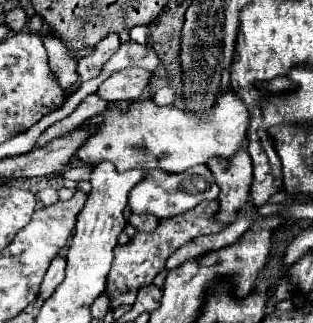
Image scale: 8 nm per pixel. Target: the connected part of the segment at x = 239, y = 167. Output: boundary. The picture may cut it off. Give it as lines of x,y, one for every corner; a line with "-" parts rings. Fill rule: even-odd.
239,150
231,158
211,158
211,160
207,160
207,168
213,172
215,182
221,188
221,194
219,194
219,202
221,202
219,220
231,220
237,214
237,210
249,200
249,188
251,188
251,182
253,182
251,158
249,158
247,150

